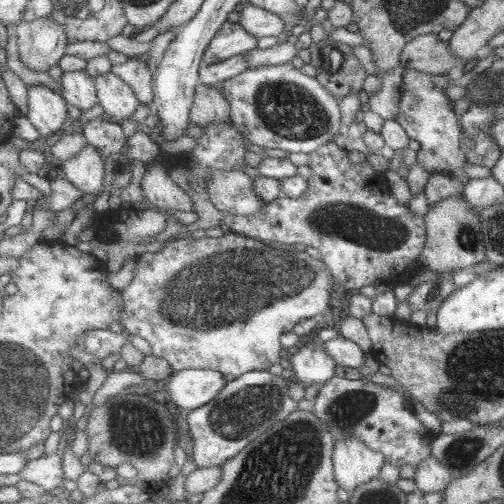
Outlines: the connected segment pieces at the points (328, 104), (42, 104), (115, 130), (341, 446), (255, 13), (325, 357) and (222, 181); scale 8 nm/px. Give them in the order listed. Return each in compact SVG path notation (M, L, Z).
M292 63L248 68L221 85L232 106L234 125L257 147L309 155L344 131L339 99Z
M36 85L28 87L27 99L26 116L42 137L51 136L69 124L69 103L62 93L57 94L45 85Z
M97 120L88 122L83 126L83 129L88 145L95 147L105 159L111 155L121 153L125 144L128 144L128 137L125 136L125 132L123 132L119 123Z
M351 435L336 443L334 471L339 487L349 495L381 474L386 458L365 442Z
M250 3L241 12L239 22L257 38L281 36L286 30L286 20L281 16Z
M321 341L300 348L291 357L291 365L295 373L294 381L305 388L325 385L336 376L339 366Z
M241 170L213 171L208 178L208 193L221 211L251 216L262 211L264 202L254 191L254 180Z

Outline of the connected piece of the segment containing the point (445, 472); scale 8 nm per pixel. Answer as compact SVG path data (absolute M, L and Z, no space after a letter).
M434 456L422 462L416 470L414 483L417 489L427 493L444 492L453 481L450 471Z

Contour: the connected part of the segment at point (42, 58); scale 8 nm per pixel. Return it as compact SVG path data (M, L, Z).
M53 17L24 20L16 27L18 52L24 65L35 72L47 72L68 53L70 40L64 24Z

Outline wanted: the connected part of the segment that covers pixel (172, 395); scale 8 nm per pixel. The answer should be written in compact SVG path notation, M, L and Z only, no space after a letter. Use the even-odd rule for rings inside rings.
M187 369L181 372L174 372L170 376L166 395L168 395L168 398L175 405L185 408L185 413L187 413L191 412L191 410L202 408L209 404L209 402L214 401L214 398L219 393L222 393L227 384L229 384L229 381L227 381L226 376L219 373L219 371L210 369Z

